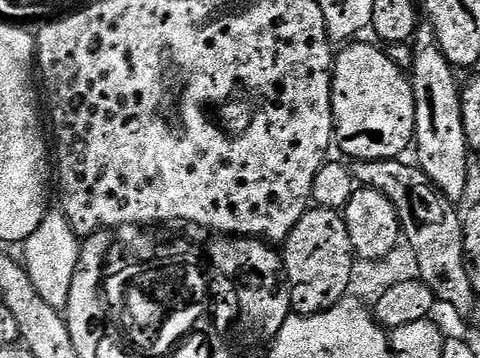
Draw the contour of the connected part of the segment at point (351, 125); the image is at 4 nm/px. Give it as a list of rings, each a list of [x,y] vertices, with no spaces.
[[[348,43],[335,54],[332,66],[332,114],[334,115],[335,144],[345,153],[345,158],[352,157],[353,162],[373,161],[400,157],[409,152],[416,136],[416,104],[412,94],[411,80],[405,70],[400,69],[389,59],[383,48],[375,49],[372,45]]]

